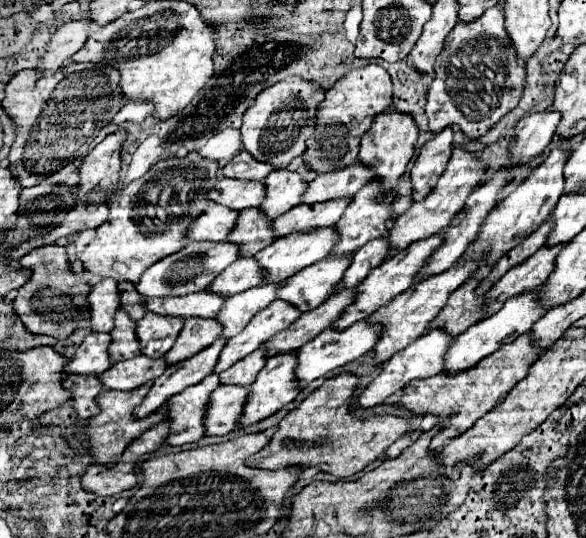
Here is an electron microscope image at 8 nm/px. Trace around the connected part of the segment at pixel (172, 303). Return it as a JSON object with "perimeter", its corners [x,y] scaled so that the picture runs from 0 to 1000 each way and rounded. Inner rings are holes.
{"perimeter":[[[333,541],[326,548],[305,548],[305,552],[247,556],[254,578],[271,586],[305,586],[312,593],[367,589],[384,559],[387,559],[384,548],[363,548],[363,541]]]}

